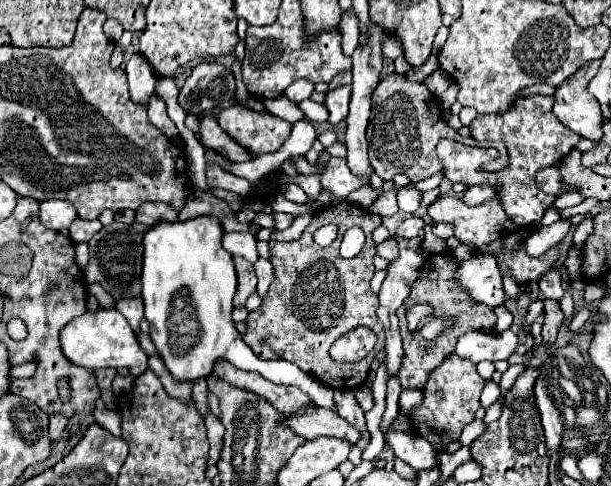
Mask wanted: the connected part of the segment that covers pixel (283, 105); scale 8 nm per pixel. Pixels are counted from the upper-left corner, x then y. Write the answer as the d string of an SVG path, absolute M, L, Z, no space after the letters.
M280 96L280 98L276 98L276 100L264 100L264 106L266 106L266 110L268 110L272 116L284 118L284 120L290 122L290 124L294 124L294 122L298 122L298 120L304 120L304 114L302 114L300 106L298 106L296 102L292 102L292 100L288 100L286 96Z

